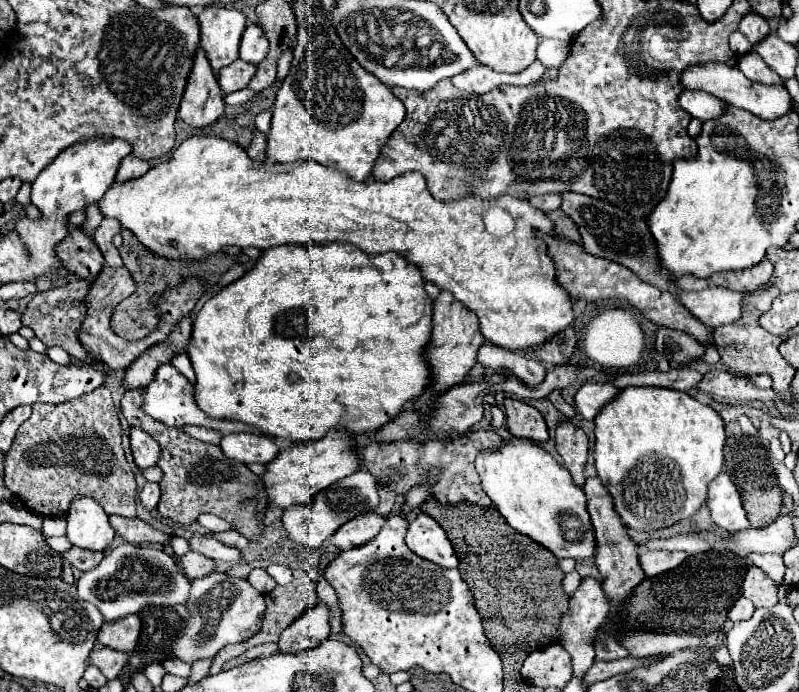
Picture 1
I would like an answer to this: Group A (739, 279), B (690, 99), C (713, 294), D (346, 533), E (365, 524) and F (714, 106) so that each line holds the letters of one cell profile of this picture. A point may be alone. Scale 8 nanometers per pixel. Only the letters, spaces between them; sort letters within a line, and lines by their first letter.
A
B F
C
D E

